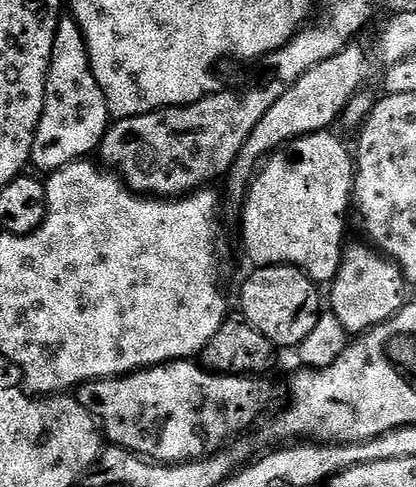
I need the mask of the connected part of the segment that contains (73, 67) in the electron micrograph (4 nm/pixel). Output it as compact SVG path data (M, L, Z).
M61 18L54 33L54 49L46 77L44 112L34 137L31 166L51 173L71 163L79 163L99 148L110 126L108 102L92 72L88 46L75 19Z

